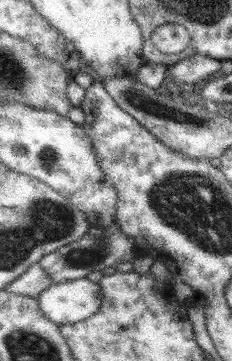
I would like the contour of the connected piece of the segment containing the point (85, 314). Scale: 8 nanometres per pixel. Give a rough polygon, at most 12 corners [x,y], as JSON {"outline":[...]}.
{"outline":[[88,277],[53,283],[38,296],[65,325],[93,317],[103,287]]}

